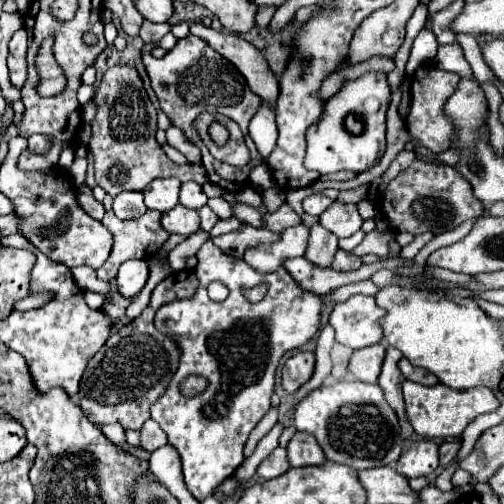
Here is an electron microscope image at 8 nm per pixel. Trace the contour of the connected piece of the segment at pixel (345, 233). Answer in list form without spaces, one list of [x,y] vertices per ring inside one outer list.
[[[334,202],[326,210],[326,214],[320,216],[320,222],[338,238],[348,238],[362,226],[362,218],[356,210],[356,204],[338,204],[338,202]]]

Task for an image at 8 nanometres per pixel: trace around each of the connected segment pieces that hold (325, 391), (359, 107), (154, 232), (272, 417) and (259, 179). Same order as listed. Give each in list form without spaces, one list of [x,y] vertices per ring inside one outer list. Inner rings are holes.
[[[336,382],[332,386],[320,386],[304,396],[294,408],[294,426],[296,430],[304,430],[316,436],[320,448],[324,450],[328,460],[352,466],[356,470],[376,468],[376,466],[394,466],[402,454],[402,428],[398,416],[394,414],[392,406],[386,402],[382,388],[378,384],[366,382]]]
[[[366,72],[356,80],[344,80],[342,88],[324,102],[316,130],[310,130],[306,136],[308,150],[304,166],[320,174],[338,170],[364,172],[372,168],[386,150],[386,112],[390,94],[384,72]]]
[[[106,206],[102,224],[114,236],[110,258],[104,262],[102,268],[98,268],[98,278],[102,280],[114,278],[122,262],[140,256],[144,258],[158,252],[170,236],[166,230],[162,230],[160,212],[146,212],[136,220],[120,220],[114,216],[112,208]]]
[[[271,407],[266,416],[251,431],[244,447],[244,459],[247,459],[254,452],[257,443],[262,439],[276,424],[278,420],[278,408]]]
[[[260,164],[260,166],[252,168],[248,182],[250,182],[252,186],[260,186],[260,188],[264,188],[264,190],[266,190],[266,188],[270,188],[270,186],[274,186],[272,174],[270,174],[270,170],[268,170],[268,166],[266,166],[266,164]]]

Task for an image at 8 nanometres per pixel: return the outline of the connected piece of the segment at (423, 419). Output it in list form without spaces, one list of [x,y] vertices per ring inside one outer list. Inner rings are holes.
[[[406,380],[402,384],[404,402],[406,402],[406,414],[416,434],[424,438],[460,438],[464,428],[480,414],[488,414],[498,410],[500,400],[492,390],[486,388],[470,388],[470,390],[452,390],[444,384],[436,386],[422,386],[416,382]]]

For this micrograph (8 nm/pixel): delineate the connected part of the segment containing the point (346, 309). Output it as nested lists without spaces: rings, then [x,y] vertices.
[[[356,294],[346,302],[336,304],[330,314],[330,326],[336,332],[336,342],[354,350],[378,344],[382,340],[380,318],[386,312],[376,306],[374,296]]]

